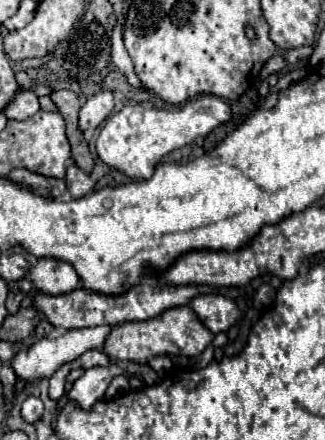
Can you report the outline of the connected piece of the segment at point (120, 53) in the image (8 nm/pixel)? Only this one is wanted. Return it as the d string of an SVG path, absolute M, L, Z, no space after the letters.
M123 17L117 21L117 25L115 25L115 29L113 29L113 39L111 39L111 43L113 43L113 53L111 53L111 61L115 63L115 67L127 77L127 81L129 81L135 89L145 91L143 83L141 83L139 77L135 75L135 69L133 69L133 61L131 61L131 57L125 53L121 25L123 25Z

